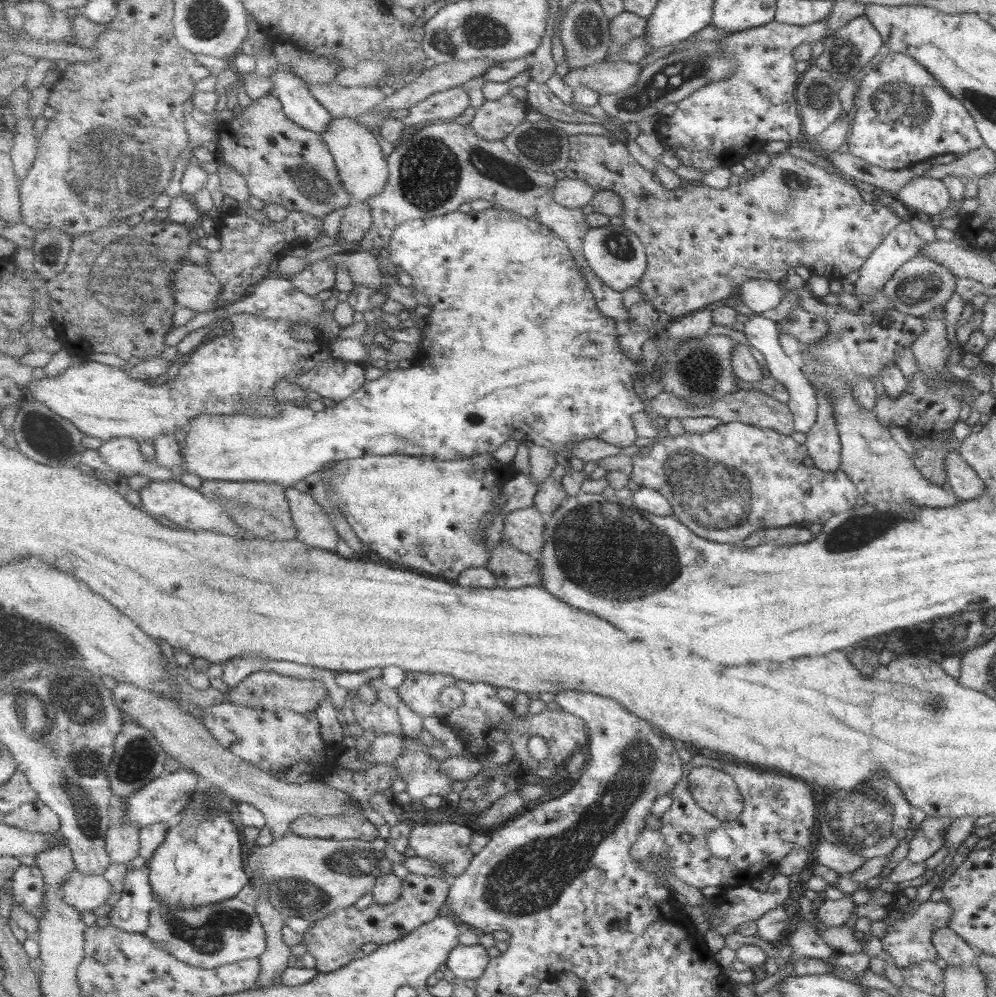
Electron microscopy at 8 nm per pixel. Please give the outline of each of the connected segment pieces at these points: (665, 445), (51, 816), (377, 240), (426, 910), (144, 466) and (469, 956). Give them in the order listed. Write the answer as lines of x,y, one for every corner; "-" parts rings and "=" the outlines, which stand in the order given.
742,422
719,423
713,430
704,432
703,434
691,434
685,431
682,435
666,436
665,439
653,443
642,442
642,448
637,454
633,455
633,473
630,478
633,483
646,487
661,493
673,506
675,518
683,522
695,535
709,538
711,542
739,542
741,538
751,535
753,532
762,529
787,528
789,526
809,526
812,524
823,525
833,514
844,512
851,509
857,500
857,492
854,485
845,477
845,474
837,468
837,470
819,470
811,466
811,462
807,461
807,450
804,444
799,444
790,436
779,434
777,431
749,426
=
41,799
17,807
1,817
1,822
29,832
59,832
60,816
=
452,120
445,122
433,122
426,124
417,130
411,140
401,144
391,156
389,156
390,178
389,184
383,189
383,192
372,196
369,200
369,206
372,208
373,224
367,230
365,238
361,241
362,250
370,248
385,248
390,245
392,234
399,225
412,221
413,219
428,219
436,216
455,212
459,210
461,204
471,202
472,200
488,200
492,202
493,207
513,211
521,216
533,219
556,231
561,238
565,239
567,248
573,254
573,260
581,268
582,274
589,284
589,290
593,292
597,308
604,316
615,319
616,321
626,322
630,316
623,304
623,294
611,289
603,283
593,272
585,259
584,238
589,232
591,226
587,224
585,215
580,208
571,208
559,204
554,198
556,188
555,175
531,170
519,160
501,141
491,141
481,138
471,125
455,124
=
409,872
409,874
402,880
402,891
400,897
391,904
373,903
366,909
359,910
355,906
349,908
338,908
334,910
329,916
315,921
311,927
304,931
304,943
307,945
307,950
311,956
316,960
315,969
320,973
334,972
348,966
355,960
355,954
363,948
364,944
389,945
389,943
396,942
404,938
406,935
412,934
413,931
420,929
428,922
435,920
441,916
439,908
443,904
447,904
449,898
451,882
445,878
430,877
427,875
420,875
=
115,437
104,441
98,455
102,462
121,475
147,476
151,481
173,481
175,474
158,464
149,464
139,450
139,442
131,437
=
459,945
452,950
446,966
459,979
467,980
481,979
488,965
492,961
487,954
487,948
480,945

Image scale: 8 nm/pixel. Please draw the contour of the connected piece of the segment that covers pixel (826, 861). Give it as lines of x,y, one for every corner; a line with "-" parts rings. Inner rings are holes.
821,837
816,843
815,849
810,850
810,855
817,861
816,864
827,866
838,875
843,876
845,873
852,872
866,859
863,856
845,852
833,842
827,842

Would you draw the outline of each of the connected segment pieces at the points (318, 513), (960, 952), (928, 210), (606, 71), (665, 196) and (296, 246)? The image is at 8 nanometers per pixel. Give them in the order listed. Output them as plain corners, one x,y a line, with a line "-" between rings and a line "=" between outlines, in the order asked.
295,487
286,489
286,498
289,500
295,527
299,531
298,539
321,550
335,552
339,534
315,498
=
947,926
931,932
930,942
935,949
936,956
941,957
947,965
971,964
977,958
974,949
955,936
=
914,176
904,188
893,194
910,213
927,216
939,215
950,206
950,198
940,179
=
633,60
601,63
580,69
570,69
563,81
575,91
578,86
588,86
599,94
613,94
629,90
644,68
=
576,134
570,137
570,161
565,167
564,172
567,177
584,180
599,191
612,190
619,194
619,196
622,196
625,210
622,212
620,218
623,220
623,225
637,234
640,241
645,245
646,254
649,257
647,272
640,280
638,287
644,294
644,300
651,300
650,303
657,310
661,311
666,319
683,317
692,311
723,303
726,298
735,294
736,289
742,282
750,278
763,278
780,282
787,276
785,274
786,270
788,268
795,268
796,266
805,266
809,273
826,276
828,280
841,280
849,272
857,271
869,257
869,254
882,241
882,238
885,238
885,235
901,222
900,218
895,215
892,209
882,205
881,202
864,202
859,196
859,189
854,187
852,181
848,178
841,178
836,174
829,174
801,158
789,155
785,151
771,155
769,164
761,172
753,174
749,179
741,178
737,184
729,184
726,188
713,189
704,183
700,184
699,182
682,179
682,185
679,188
669,190
661,182
661,179
656,175
655,171
645,170
629,154
625,140
613,139
613,137
607,137
606,135
=
228,210
213,215
216,224
215,236
220,240
222,248
210,252
208,269
223,285
220,294
220,306
243,299
249,288
261,282
267,276
269,264
279,260
287,250
297,252
306,251
320,236
324,234
324,217
316,217
307,213
290,211
289,216
281,222
273,221
269,224
258,222
251,215
241,210

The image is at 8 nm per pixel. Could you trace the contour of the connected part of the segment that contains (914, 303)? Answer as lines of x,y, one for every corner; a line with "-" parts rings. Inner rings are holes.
920,255
903,262
901,266
890,276
890,279
883,285
882,293
888,304
901,314
919,316
929,314
937,307
941,308
955,292
956,277
949,272
946,266
941,266

